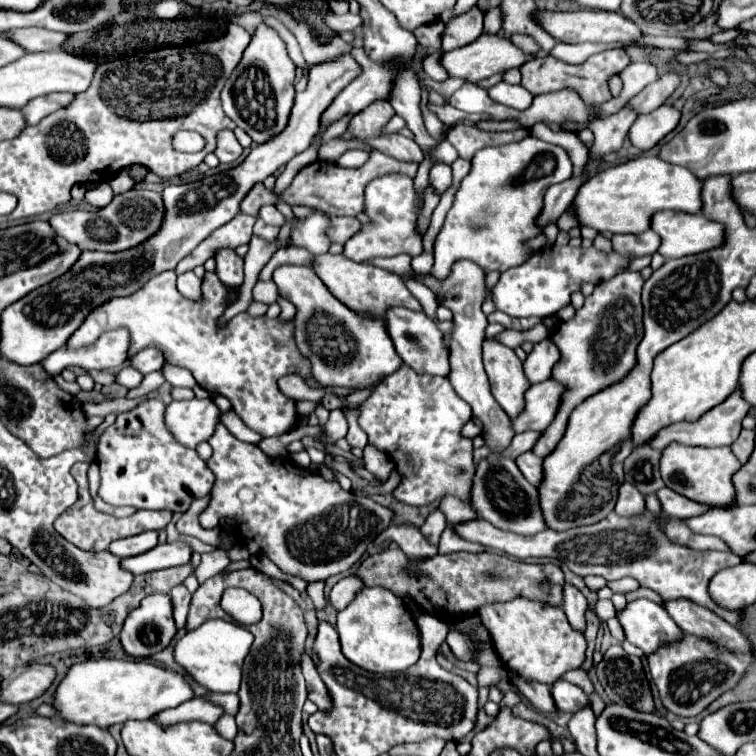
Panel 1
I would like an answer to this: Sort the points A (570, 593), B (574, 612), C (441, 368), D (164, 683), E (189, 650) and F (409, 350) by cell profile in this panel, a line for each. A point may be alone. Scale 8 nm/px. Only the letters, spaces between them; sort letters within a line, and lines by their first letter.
A B
C F
D
E

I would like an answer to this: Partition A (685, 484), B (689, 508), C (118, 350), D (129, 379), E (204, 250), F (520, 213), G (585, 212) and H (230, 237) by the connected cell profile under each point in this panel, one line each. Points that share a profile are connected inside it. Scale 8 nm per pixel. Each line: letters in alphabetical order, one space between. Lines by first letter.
A
B
C
D
E H
F
G

